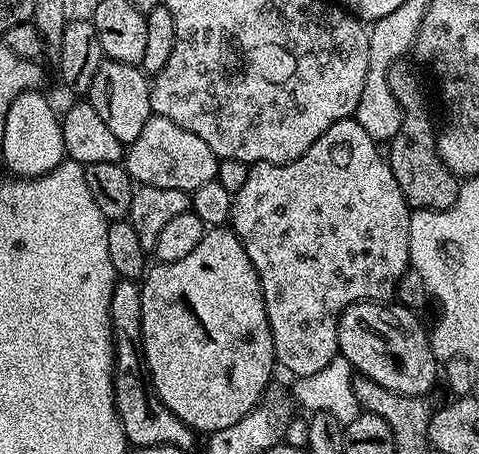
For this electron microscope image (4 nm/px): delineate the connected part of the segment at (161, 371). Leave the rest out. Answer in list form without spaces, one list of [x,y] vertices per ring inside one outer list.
[[[226,226],[210,228],[200,238],[200,246],[180,262],[155,263],[145,273],[140,287],[140,356],[145,371],[150,371],[148,384],[158,401],[198,434],[223,430],[248,415],[275,375],[276,361],[262,287],[238,235]]]

